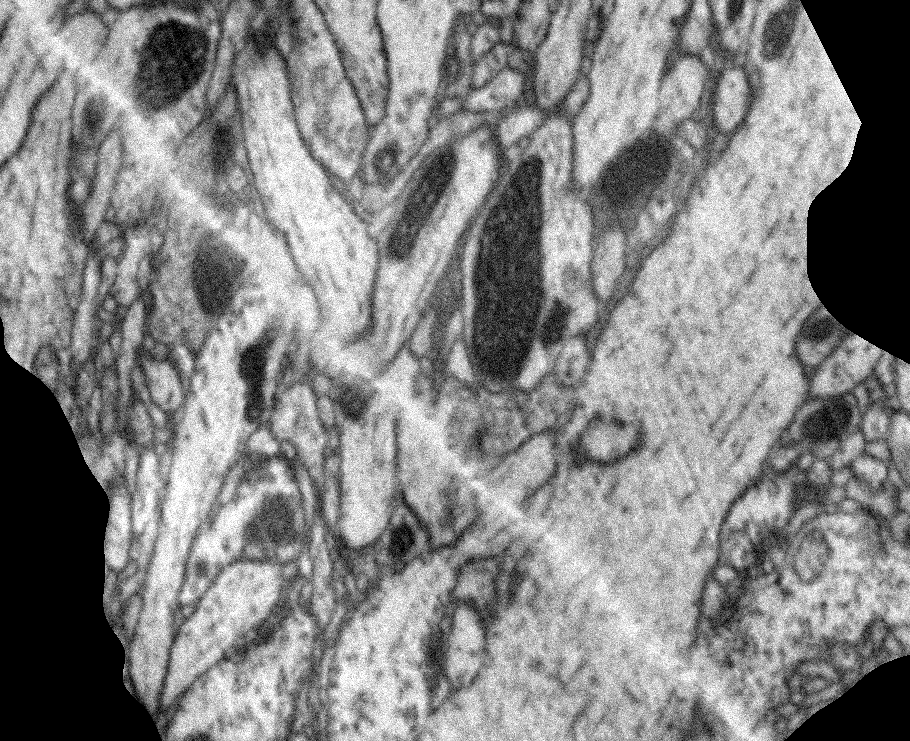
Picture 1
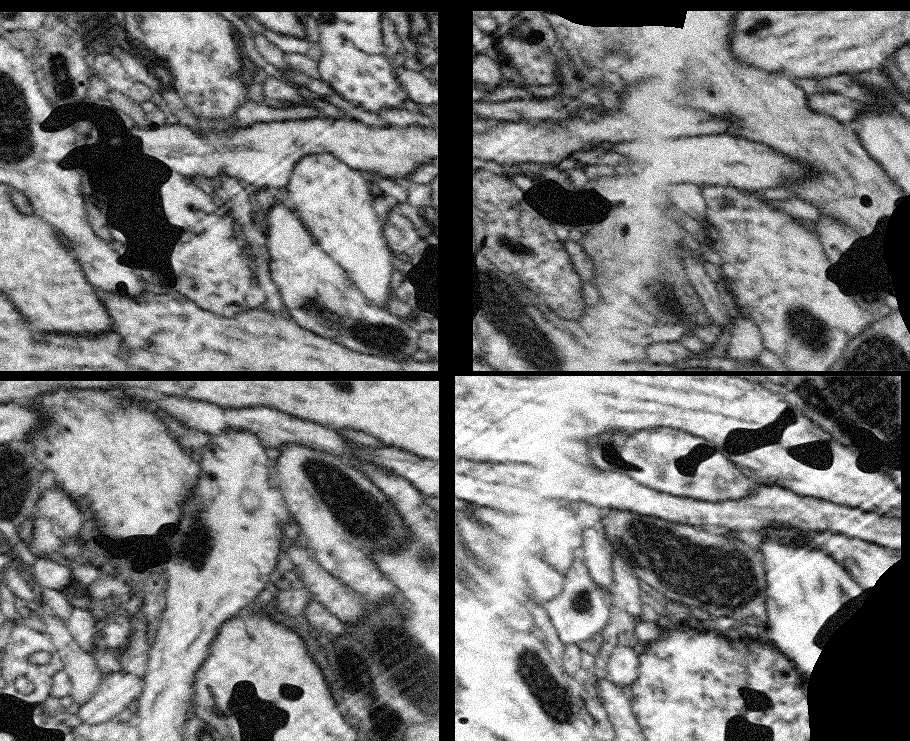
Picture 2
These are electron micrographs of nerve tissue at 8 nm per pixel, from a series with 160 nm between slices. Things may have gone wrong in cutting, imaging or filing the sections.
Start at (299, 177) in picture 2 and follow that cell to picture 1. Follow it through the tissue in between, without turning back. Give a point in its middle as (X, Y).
(242, 594)

